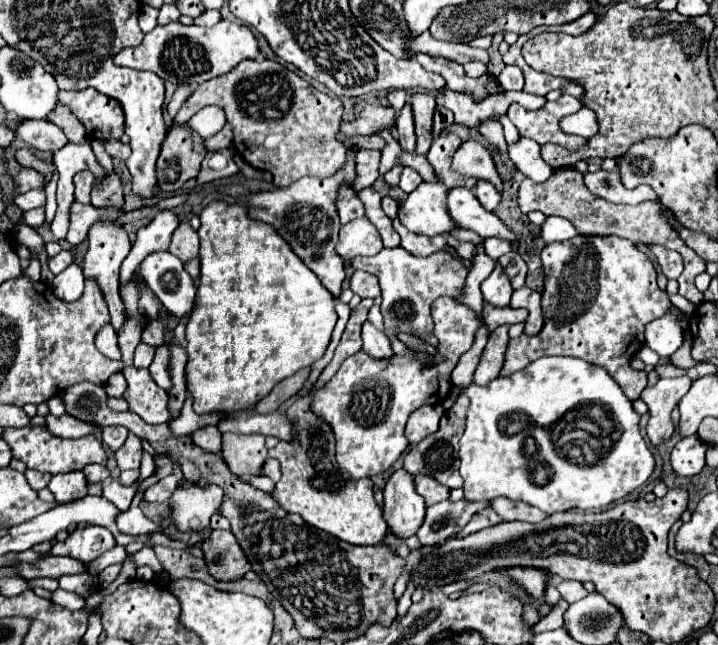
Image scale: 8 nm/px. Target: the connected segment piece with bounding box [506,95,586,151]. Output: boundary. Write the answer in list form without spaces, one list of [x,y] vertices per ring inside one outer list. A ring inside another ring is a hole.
[[[562,95],[556,101],[548,101],[544,107],[536,109],[536,111],[528,111],[522,105],[514,103],[508,109],[508,117],[510,121],[518,127],[522,137],[530,137],[534,139],[538,145],[546,145],[546,143],[556,143],[562,145],[566,149],[580,149],[586,139],[578,137],[578,135],[566,135],[560,131],[560,119],[576,113],[580,109],[580,101],[576,97],[570,95]]]

